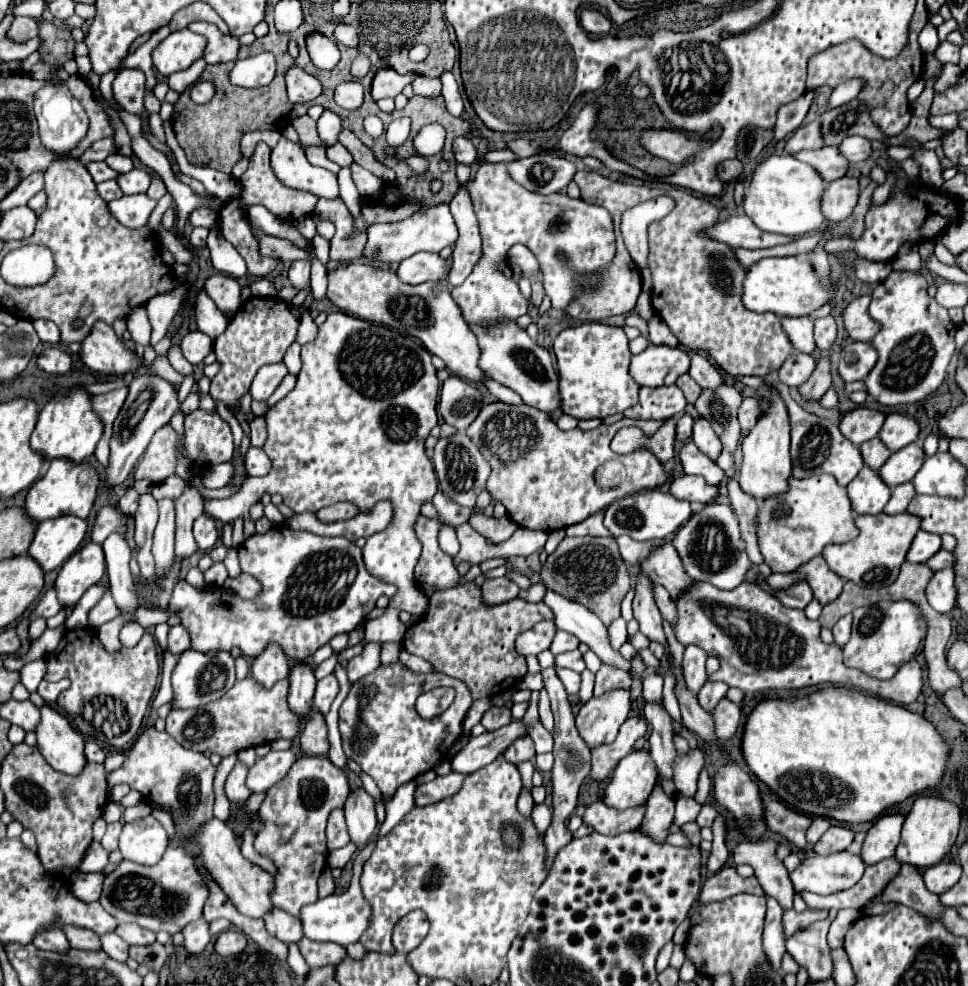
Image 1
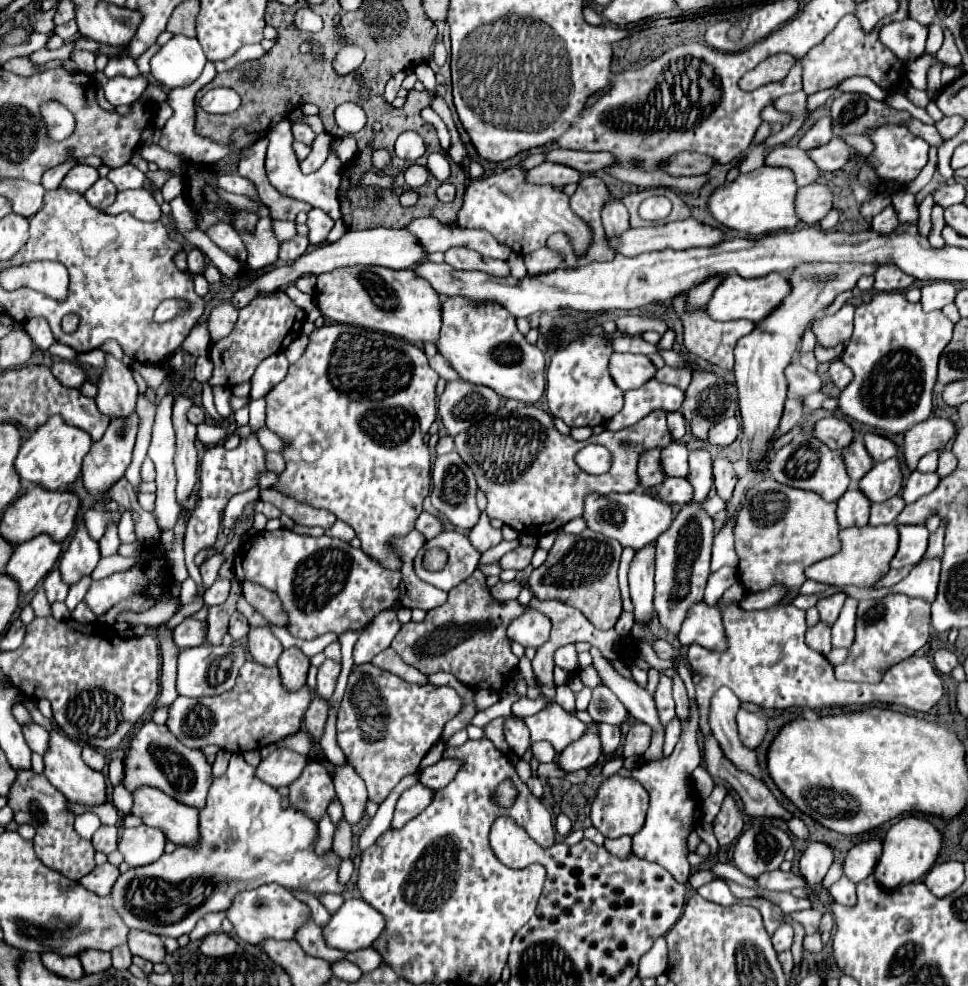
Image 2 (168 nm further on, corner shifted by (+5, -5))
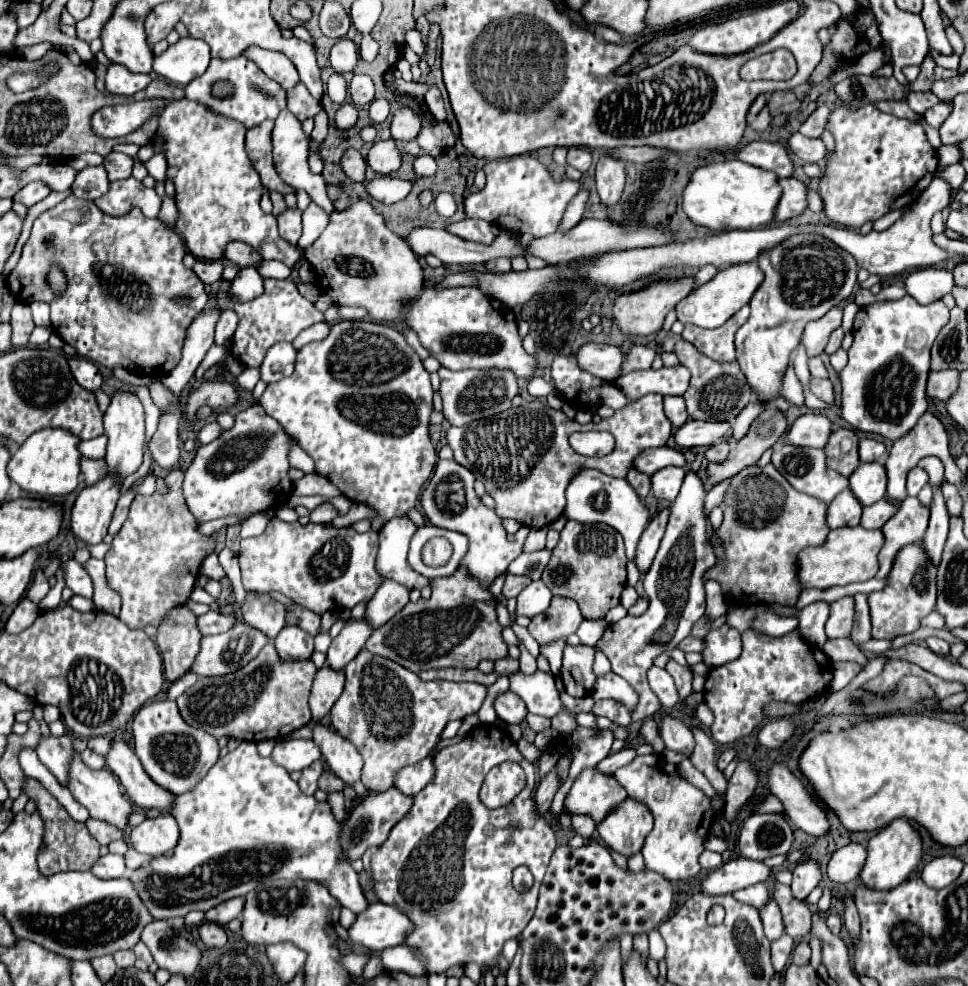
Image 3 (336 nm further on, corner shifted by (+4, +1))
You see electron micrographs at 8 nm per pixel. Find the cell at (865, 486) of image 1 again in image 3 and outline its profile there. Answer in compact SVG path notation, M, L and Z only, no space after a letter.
M846 488L828 506L826 524L832 530L834 528L842 528L842 526L858 526L860 524L860 516L862 516L862 506L856 502L856 498L852 498L852 490Z

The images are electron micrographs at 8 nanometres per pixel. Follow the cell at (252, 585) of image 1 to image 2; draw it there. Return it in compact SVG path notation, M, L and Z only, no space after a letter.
M243 582L243 596L245 600L269 622L277 624L277 626L285 626L287 618L283 616L283 608L279 604L279 598L275 596L275 592L263 588L261 584L255 582Z

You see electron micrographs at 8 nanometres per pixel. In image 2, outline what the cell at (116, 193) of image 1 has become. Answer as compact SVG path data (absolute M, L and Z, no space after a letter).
M99 178L85 192L85 198L89 200L89 204L95 206L95 208L99 208L99 210L105 210L107 206L111 206L113 200L115 200L115 196L117 196L117 190L115 190L115 186L107 178Z

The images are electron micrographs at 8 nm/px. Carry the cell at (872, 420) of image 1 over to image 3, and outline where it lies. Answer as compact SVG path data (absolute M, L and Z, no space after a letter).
M808 412L796 418L796 422L786 432L786 444L792 446L808 446L808 448L824 448L828 442L828 434L832 432L832 422L818 412Z

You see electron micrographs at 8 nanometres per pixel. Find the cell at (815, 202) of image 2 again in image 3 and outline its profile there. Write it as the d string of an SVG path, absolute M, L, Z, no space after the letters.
M780 178L782 196L774 212L776 222L800 216L806 210L806 184L796 178Z

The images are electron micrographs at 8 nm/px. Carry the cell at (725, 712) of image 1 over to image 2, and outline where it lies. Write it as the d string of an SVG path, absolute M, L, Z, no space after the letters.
M741 708L737 712L737 732L741 744L745 744L747 748L757 748L767 732L765 718L761 714L753 714Z

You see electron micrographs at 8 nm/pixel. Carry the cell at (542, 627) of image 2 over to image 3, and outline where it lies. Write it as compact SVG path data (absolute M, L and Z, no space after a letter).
M540 580L530 582L520 594L518 594L518 606L516 606L516 614L518 616L536 616L540 612L544 612L548 608L552 600L552 592L548 590L548 586Z

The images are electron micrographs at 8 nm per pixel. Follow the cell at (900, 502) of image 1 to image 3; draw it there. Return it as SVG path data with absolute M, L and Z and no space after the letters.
M886 498L864 508L862 510L862 520L860 520L860 526L862 528L868 528L868 530L874 530L874 528L880 528L888 522L888 518L896 512L898 508L894 504L890 504Z

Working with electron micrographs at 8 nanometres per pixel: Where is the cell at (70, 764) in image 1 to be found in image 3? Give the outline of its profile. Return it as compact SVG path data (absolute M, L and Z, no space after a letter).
M76 754L76 758L72 760L74 766L72 766L72 780L68 784L70 792L74 794L74 798L88 808L90 816L92 818L98 818L98 820L104 820L112 826L116 826L118 830L124 830L128 826L128 820L134 812L134 804L122 794L120 790L120 784L116 780L116 776L110 772L110 770L88 770L84 766L84 762L80 762L80 756Z

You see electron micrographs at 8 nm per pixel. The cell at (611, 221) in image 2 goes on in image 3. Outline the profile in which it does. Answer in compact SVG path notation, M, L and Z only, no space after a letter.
M602 154L596 164L596 190L604 206L614 206L624 188L624 160Z

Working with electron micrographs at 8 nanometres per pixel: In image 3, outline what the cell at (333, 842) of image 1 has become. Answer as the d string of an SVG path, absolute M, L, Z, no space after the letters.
M326 768L318 780L318 788L324 792L334 792L334 790L342 790L344 782L340 782L340 778L336 778L336 774L332 774L332 770Z

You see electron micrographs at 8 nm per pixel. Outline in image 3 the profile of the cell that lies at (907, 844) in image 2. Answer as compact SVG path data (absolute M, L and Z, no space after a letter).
M894 820L890 826L886 826L876 836L870 838L866 850L868 858L860 872L862 884L866 884L872 890L892 890L900 886L916 870L922 858L922 840L920 834L906 820Z

